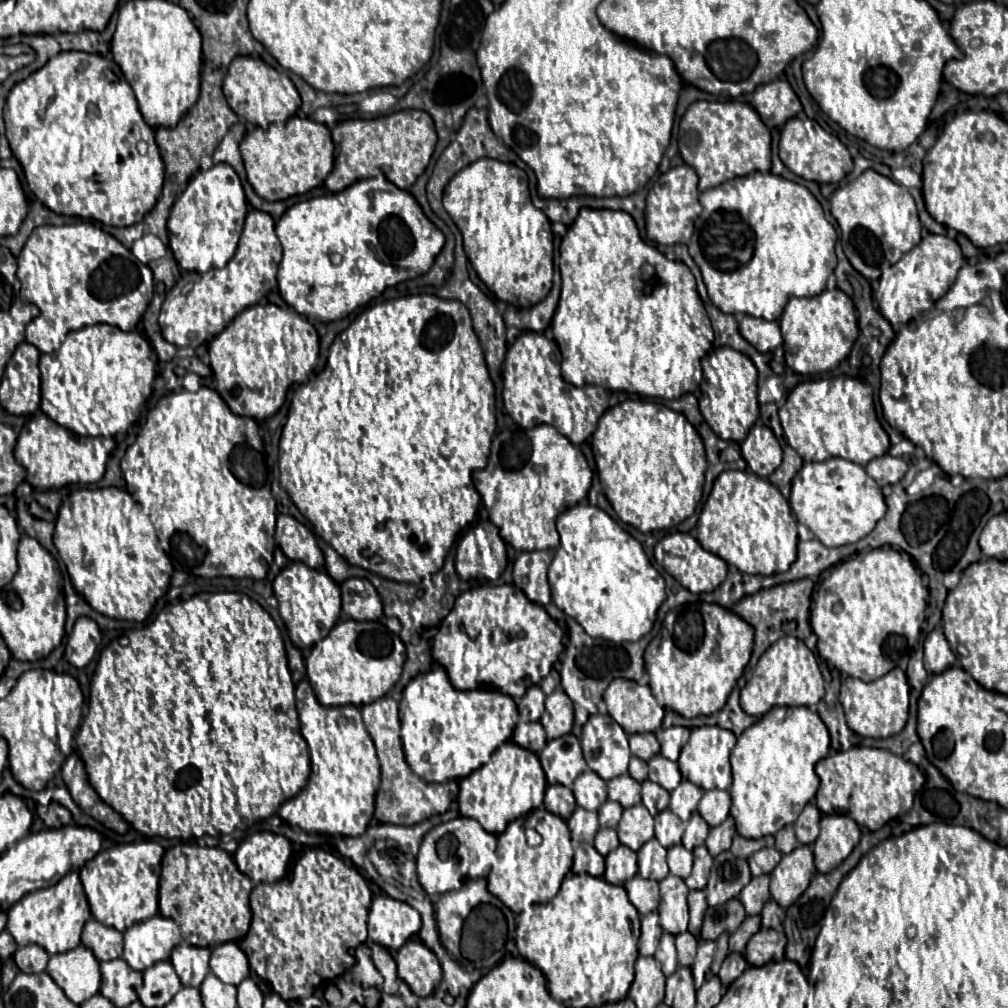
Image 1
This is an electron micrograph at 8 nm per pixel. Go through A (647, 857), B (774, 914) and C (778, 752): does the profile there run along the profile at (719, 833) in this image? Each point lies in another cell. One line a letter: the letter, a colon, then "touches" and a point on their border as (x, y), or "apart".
A: apart
B: apart
C: touches (734, 822)

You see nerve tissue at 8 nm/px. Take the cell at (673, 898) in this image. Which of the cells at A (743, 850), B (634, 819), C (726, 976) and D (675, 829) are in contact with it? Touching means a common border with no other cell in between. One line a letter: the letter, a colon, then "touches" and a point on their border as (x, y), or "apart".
A: apart
B: apart
C: apart
D: apart

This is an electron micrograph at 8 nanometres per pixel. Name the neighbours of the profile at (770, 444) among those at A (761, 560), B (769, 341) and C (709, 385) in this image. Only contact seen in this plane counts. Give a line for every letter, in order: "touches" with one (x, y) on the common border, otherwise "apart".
A: touches (756, 474)
B: apart
C: touches (748, 431)

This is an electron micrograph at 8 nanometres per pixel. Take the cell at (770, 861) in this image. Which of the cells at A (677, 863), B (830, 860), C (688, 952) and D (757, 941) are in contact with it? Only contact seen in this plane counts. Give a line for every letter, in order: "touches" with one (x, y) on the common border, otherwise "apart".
A: apart
B: apart
C: apart
D: apart

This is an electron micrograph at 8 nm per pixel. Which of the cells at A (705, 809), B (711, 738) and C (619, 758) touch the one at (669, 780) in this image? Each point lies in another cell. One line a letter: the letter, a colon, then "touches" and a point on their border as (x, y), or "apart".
A: apart
B: touches (679, 769)
C: apart

